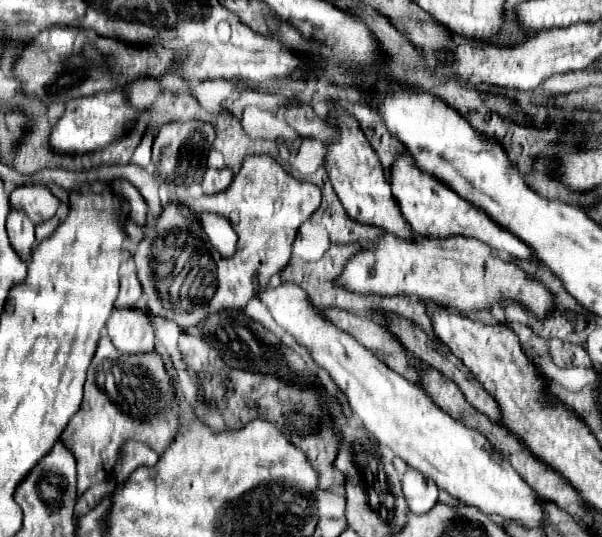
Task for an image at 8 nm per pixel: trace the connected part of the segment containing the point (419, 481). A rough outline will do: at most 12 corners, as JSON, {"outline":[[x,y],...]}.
{"outline":[[404,472],[410,512],[424,514],[438,502],[436,482],[416,472]]}

